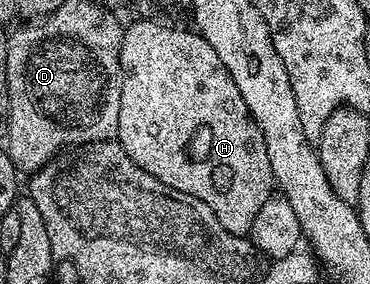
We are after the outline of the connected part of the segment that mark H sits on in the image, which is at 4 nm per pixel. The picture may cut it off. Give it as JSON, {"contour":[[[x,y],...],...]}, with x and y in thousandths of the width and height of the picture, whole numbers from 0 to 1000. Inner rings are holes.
{"contour":[[[378,70],[370,85],[343,88],[335,99],[335,141],[324,151],[319,458],[311,489],[332,514],[341,542],[359,570],[389,595],[395,613],[416,613],[427,627],[427,641],[468,658],[470,669],[489,673],[497,683],[524,687],[527,697],[541,697],[546,711],[573,725],[592,782],[600,782],[600,796],[627,827],[668,835],[681,813],[681,785],[697,754],[697,739],[708,739],[708,725],[738,687],[735,588],[730,585],[714,475],[703,465],[692,423],[676,401],[643,303],[632,303],[632,275],[622,275],[611,232],[600,232],[600,204],[589,204],[589,190],[578,190],[578,162],[568,162],[568,148],[557,148],[557,134],[527,106],[495,113],[486,99],[451,99],[449,88],[430,85],[422,70]]]}

